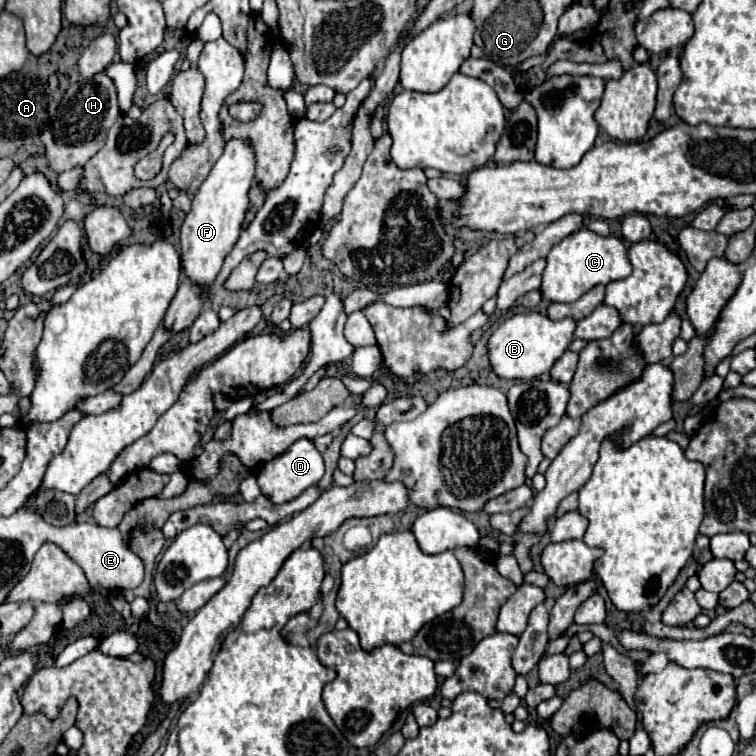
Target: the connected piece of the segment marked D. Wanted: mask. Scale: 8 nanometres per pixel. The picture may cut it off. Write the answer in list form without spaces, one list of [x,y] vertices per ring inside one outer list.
[[[298,439],[284,453],[264,463],[256,479],[258,479],[262,495],[266,495],[274,503],[286,503],[286,501],[296,499],[300,493],[304,493],[304,489],[316,485],[322,475],[324,475],[324,459],[320,451],[316,449],[316,445],[312,445],[310,439]]]

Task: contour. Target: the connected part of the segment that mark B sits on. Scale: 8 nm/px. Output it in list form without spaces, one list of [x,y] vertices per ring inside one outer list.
[[[538,311],[518,313],[506,319],[488,339],[488,353],[494,373],[504,379],[522,379],[522,381],[530,381],[542,373],[548,373],[572,343],[574,329],[576,329],[574,319],[568,317],[554,321]]]

